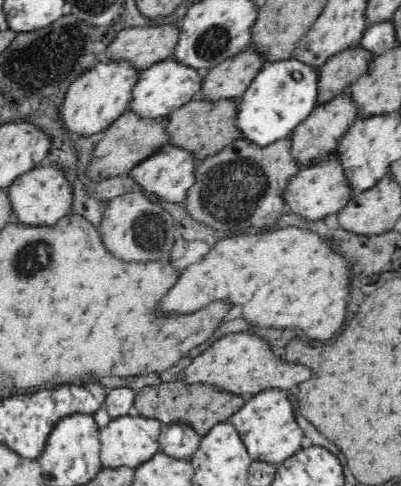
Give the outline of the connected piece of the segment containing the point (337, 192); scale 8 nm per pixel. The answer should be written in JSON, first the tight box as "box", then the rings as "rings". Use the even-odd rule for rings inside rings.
{"box":[283,149,355,221],"rings":[[[337,149],[311,161],[312,164],[303,167],[299,173],[289,179],[283,198],[291,213],[296,213],[309,221],[317,221],[317,219],[325,219],[332,213],[338,213],[347,205],[355,191],[345,175],[345,168],[340,155],[337,154]]]}

